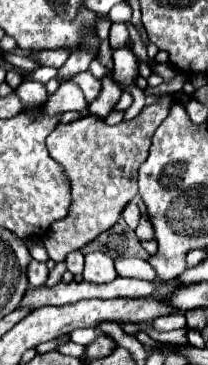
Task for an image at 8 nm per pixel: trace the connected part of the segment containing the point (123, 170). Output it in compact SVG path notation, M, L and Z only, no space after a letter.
M164 95L158 103L144 107L134 119L118 125L106 125L102 119L86 115L68 125L60 123L48 135L50 157L64 167L72 193L68 215L54 221L44 235L44 247L52 261L64 261L68 253L82 249L120 219L124 207L138 193L138 167L146 161L150 139L166 119L170 103L170 95Z

